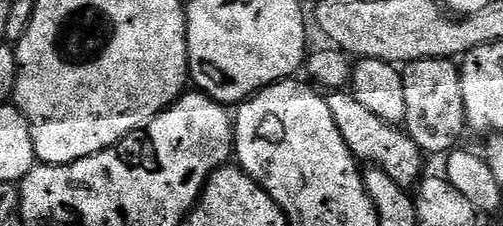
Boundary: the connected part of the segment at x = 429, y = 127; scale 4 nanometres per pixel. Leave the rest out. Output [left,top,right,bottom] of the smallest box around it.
[402,58,468,156]

